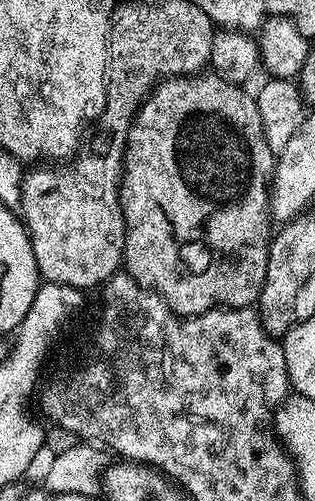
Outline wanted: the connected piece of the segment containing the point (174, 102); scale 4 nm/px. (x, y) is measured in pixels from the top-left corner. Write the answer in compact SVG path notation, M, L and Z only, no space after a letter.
M202 72L179 78L167 78L157 83L133 115L133 123L125 141L125 160L119 183L121 215L125 218L124 273L130 274L143 288L153 290L173 310L174 314L193 318L208 310L218 308L252 307L263 292L263 280L267 280L267 260L271 238L269 196L273 185L275 151L267 144L263 124L259 120L257 99L240 85L223 80L218 74Z

